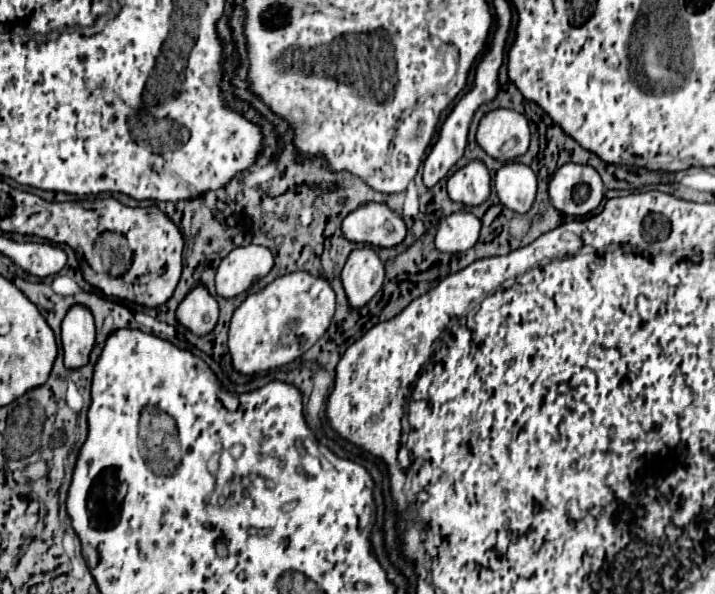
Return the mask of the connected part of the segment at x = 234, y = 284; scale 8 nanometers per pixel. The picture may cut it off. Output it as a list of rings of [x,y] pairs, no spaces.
[[[262,245],[234,247],[216,271],[216,291],[222,297],[234,297],[252,287],[254,281],[266,277],[272,269],[272,253]]]

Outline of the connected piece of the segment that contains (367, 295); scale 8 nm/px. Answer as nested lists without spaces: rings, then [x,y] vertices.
[[[370,247],[354,249],[342,269],[342,285],[352,307],[366,305],[384,281],[384,263]]]

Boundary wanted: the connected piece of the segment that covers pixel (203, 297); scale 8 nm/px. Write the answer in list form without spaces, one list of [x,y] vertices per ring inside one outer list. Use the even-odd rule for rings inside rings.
[[[198,283],[178,305],[178,323],[196,335],[206,335],[214,329],[218,321],[218,303],[208,293],[208,289]]]

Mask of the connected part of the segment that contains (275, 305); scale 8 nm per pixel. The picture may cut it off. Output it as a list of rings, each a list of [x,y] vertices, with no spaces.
[[[306,271],[282,275],[258,293],[250,293],[230,321],[228,347],[234,369],[252,375],[292,363],[324,335],[334,315],[334,303],[336,295],[330,283]]]

